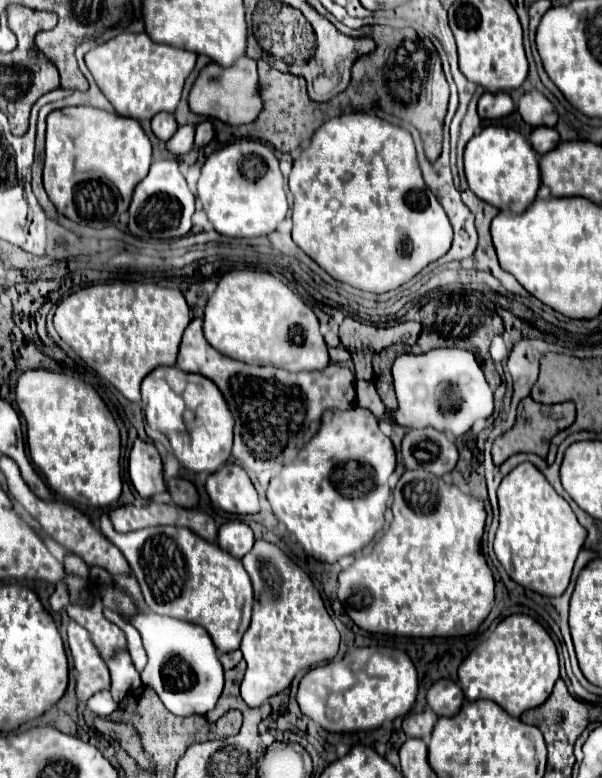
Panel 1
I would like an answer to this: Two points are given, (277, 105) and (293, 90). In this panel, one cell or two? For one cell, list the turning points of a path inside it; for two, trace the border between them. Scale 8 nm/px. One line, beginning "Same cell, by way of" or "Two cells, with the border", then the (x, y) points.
Same cell, by way of (281, 103)

